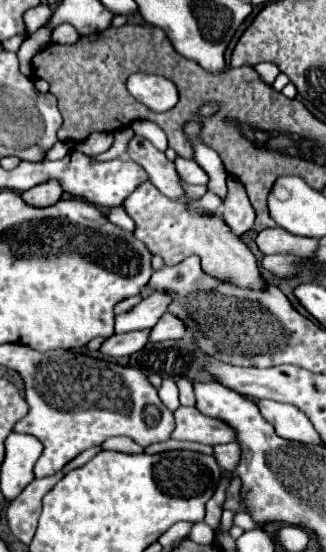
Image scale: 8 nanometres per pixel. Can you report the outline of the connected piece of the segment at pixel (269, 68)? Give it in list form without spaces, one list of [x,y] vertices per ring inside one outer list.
[[[262,62],[262,64],[256,64],[254,68],[256,68],[256,72],[262,76],[262,80],[264,80],[266,84],[272,84],[274,78],[280,74],[280,70],[278,70],[272,62]]]

